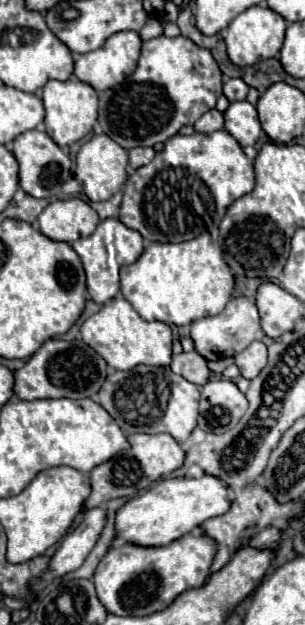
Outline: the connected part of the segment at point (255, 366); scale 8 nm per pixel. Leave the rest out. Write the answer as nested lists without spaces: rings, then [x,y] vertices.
[[[251,342],[243,352],[235,356],[235,364],[241,370],[241,376],[253,380],[267,364],[267,346],[263,342]]]

